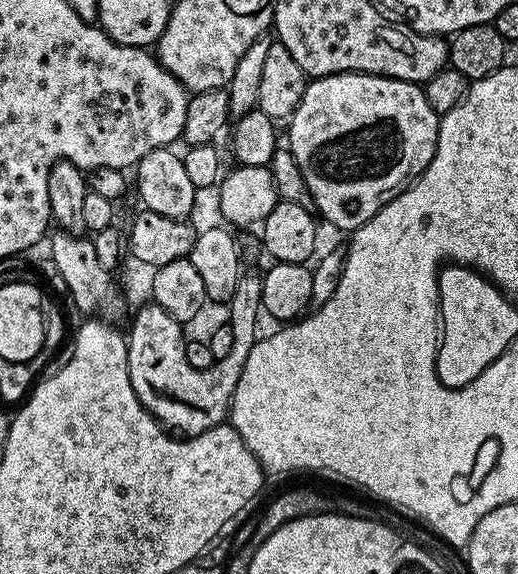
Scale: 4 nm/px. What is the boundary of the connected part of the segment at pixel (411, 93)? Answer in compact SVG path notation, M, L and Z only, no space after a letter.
M344 72L334 76L318 76L310 79L305 86L305 93L299 102L299 106L294 110L293 115L287 121L289 127L289 141L287 147L290 154L295 158L299 170L303 174L303 182L307 186L309 196L313 200L313 208L319 213L320 219L326 220L329 224L334 224L337 228L342 228L346 234L352 234L357 229L363 227L383 206L387 206L396 196L400 196L418 176L427 170L431 158L435 154L437 145L437 135L439 134L439 113L431 110L430 104L425 97L425 89L420 84L403 82L395 78L386 76L376 76L375 74L363 74L362 72Z

